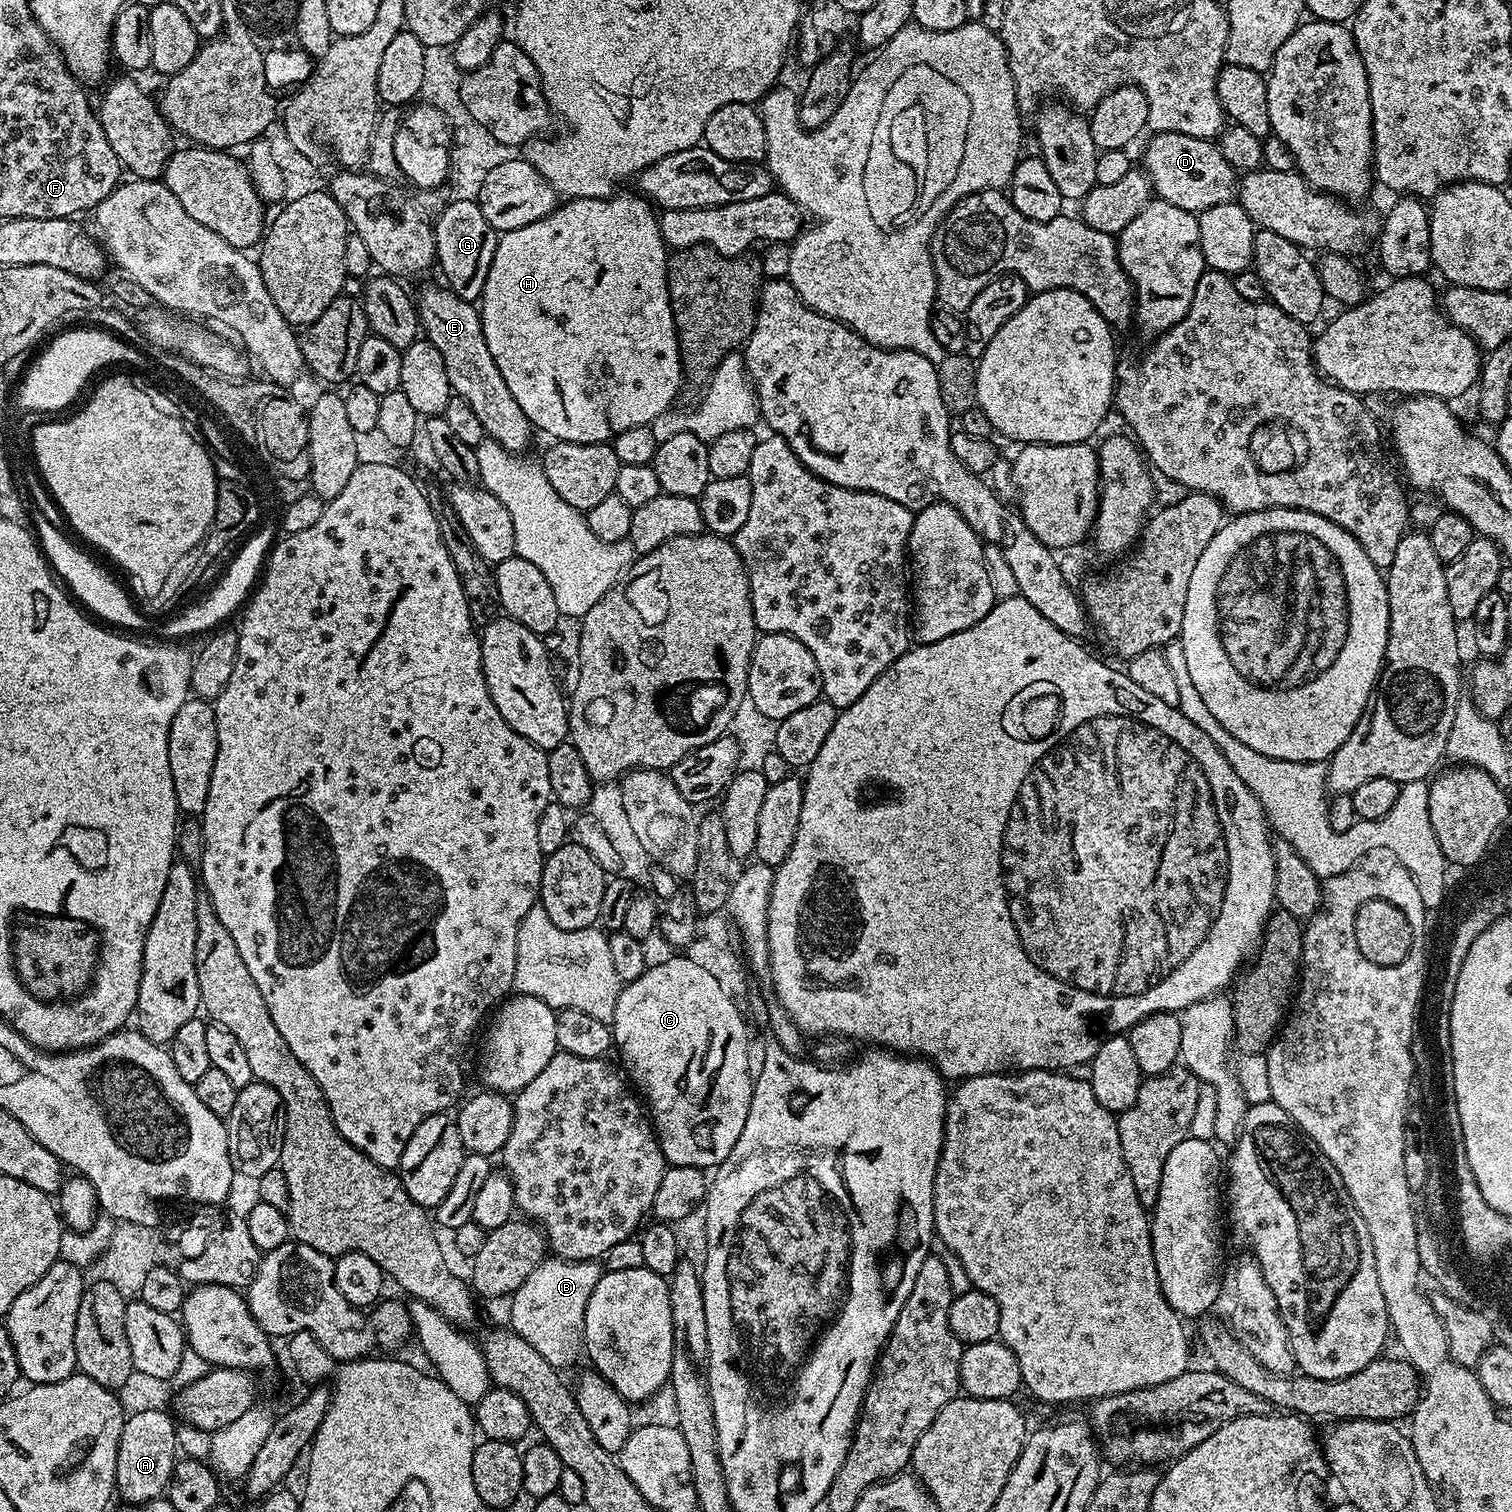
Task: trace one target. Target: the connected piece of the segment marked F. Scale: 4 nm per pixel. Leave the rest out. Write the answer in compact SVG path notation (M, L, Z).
M96 115L92 122L92 138L82 142L76 152L60 152L60 156L52 156L44 162L42 168L28 174L28 190L22 184L22 204L14 204L14 218L58 218L67 220L79 217L79 212L91 213L92 209L102 202L121 183L122 165L118 154L114 154L110 142L106 142L106 134L100 125L100 117Z

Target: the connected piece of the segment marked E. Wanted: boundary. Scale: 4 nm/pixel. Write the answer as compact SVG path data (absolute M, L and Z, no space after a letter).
M437 282L437 284L426 285L421 290L420 296L418 295L418 315L423 335L434 346L434 350L442 354L442 366L446 366L446 378L450 378L453 393L461 396L470 406L470 410L474 410L478 422L482 422L485 437L498 442L508 452L523 453L524 447L532 440L534 429L526 414L522 414L522 406L518 406L514 394L510 394L506 381L502 379L502 373L498 371L498 366L494 366L490 346L486 346L486 338L482 334L479 307L473 301L463 300L443 283Z

